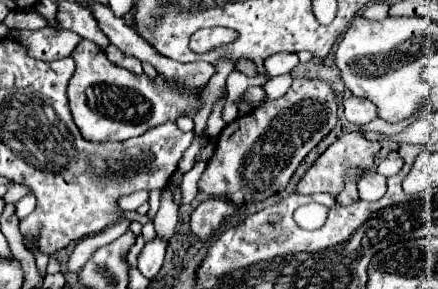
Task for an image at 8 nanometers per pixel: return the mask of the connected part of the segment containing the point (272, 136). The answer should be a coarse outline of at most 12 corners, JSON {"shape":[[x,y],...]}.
{"shape":[[294,78],[224,128],[198,182],[236,204],[284,190],[334,130],[336,92]]}

